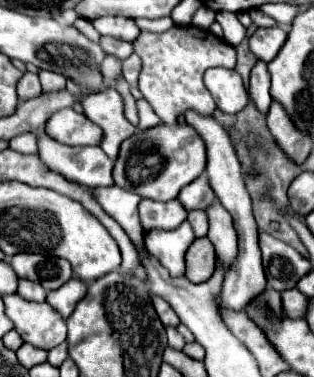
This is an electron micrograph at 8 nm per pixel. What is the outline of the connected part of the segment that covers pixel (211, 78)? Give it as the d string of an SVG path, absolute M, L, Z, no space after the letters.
M208 69L204 85L222 113L238 113L248 103L242 77L234 69Z

